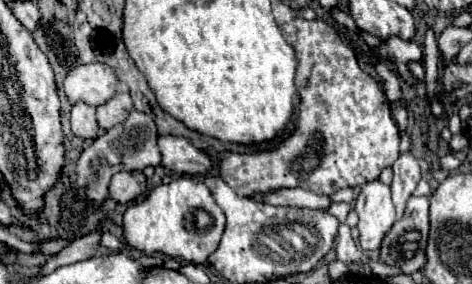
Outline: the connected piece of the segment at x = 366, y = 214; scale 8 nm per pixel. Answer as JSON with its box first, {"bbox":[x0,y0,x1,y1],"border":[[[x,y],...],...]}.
{"bbox":[354,180,396,250],"border":[[[380,180],[368,182],[362,186],[354,210],[358,212],[358,230],[360,230],[360,246],[364,250],[378,250],[382,238],[396,222],[394,204],[390,198],[390,186]]]}

